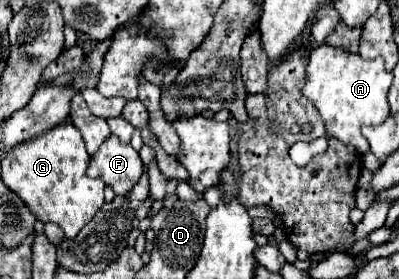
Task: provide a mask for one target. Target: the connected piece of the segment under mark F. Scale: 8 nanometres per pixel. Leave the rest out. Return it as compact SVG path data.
M109 135L91 157L87 175L103 179L117 195L125 195L125 191L137 183L141 171L143 163L139 153L129 143L117 139L117 135Z

